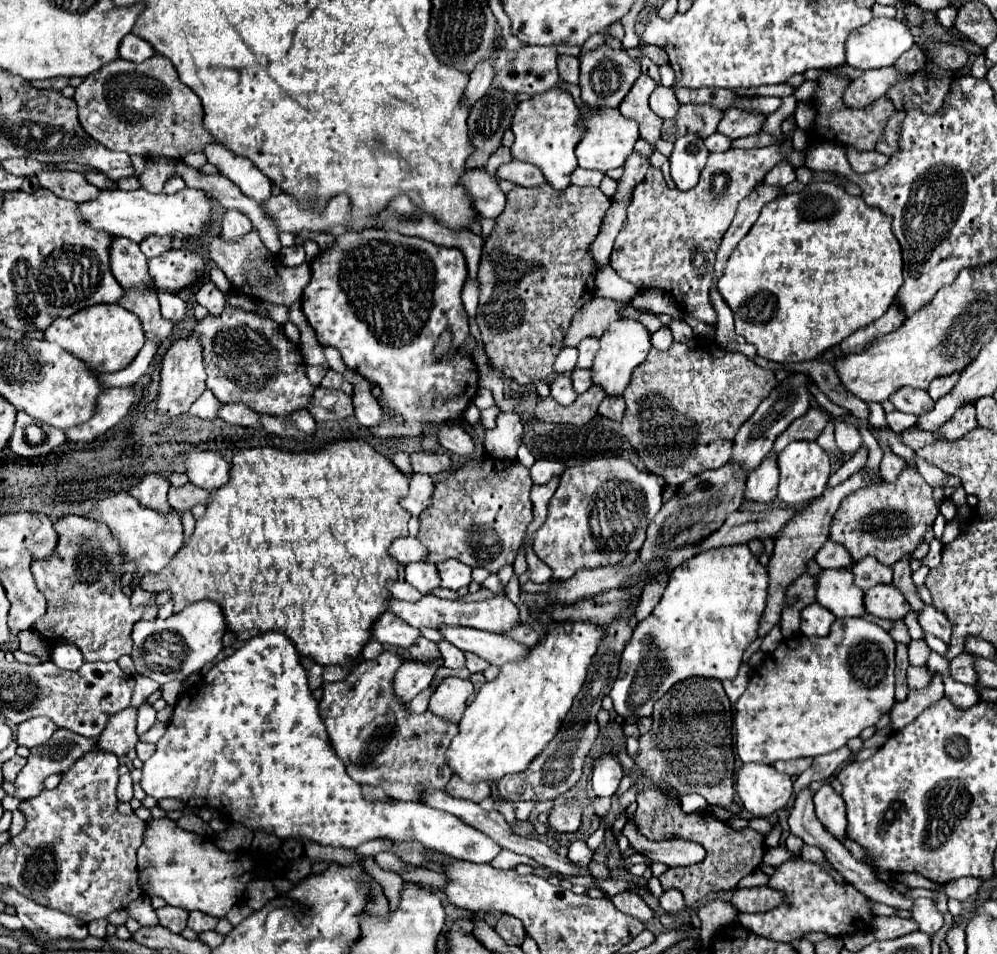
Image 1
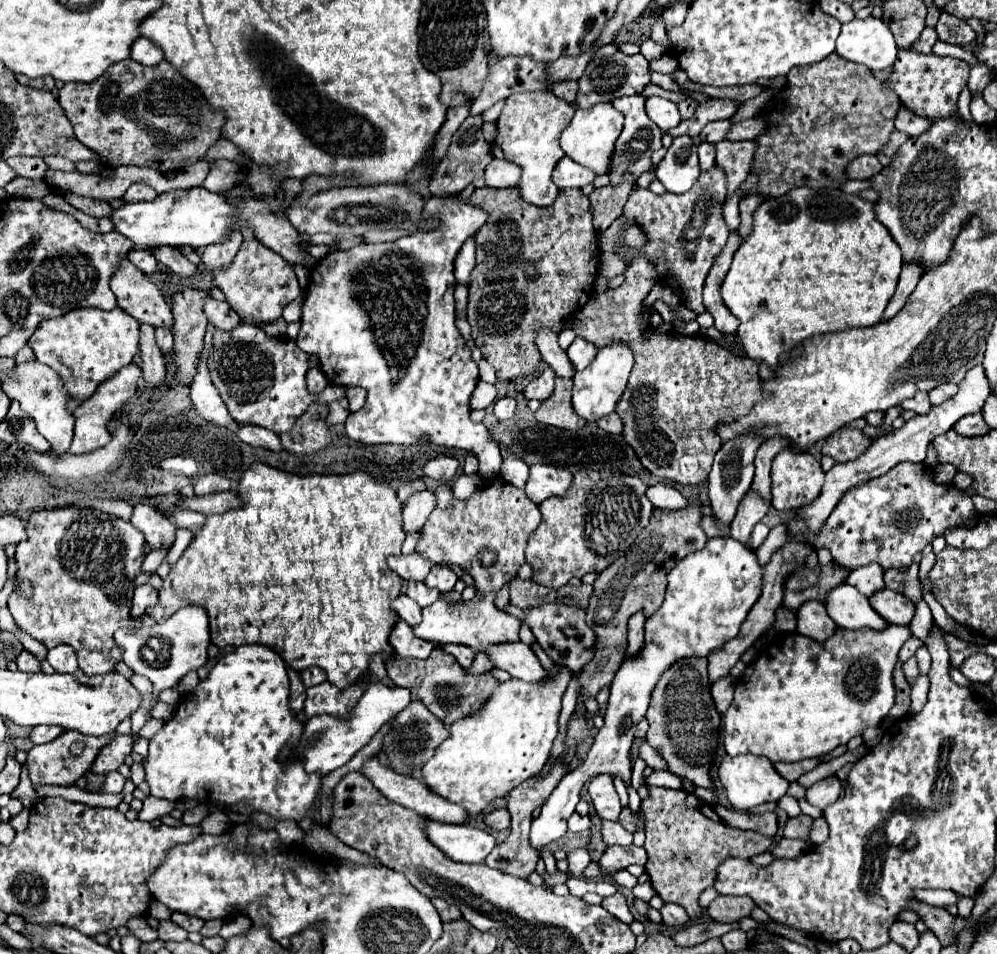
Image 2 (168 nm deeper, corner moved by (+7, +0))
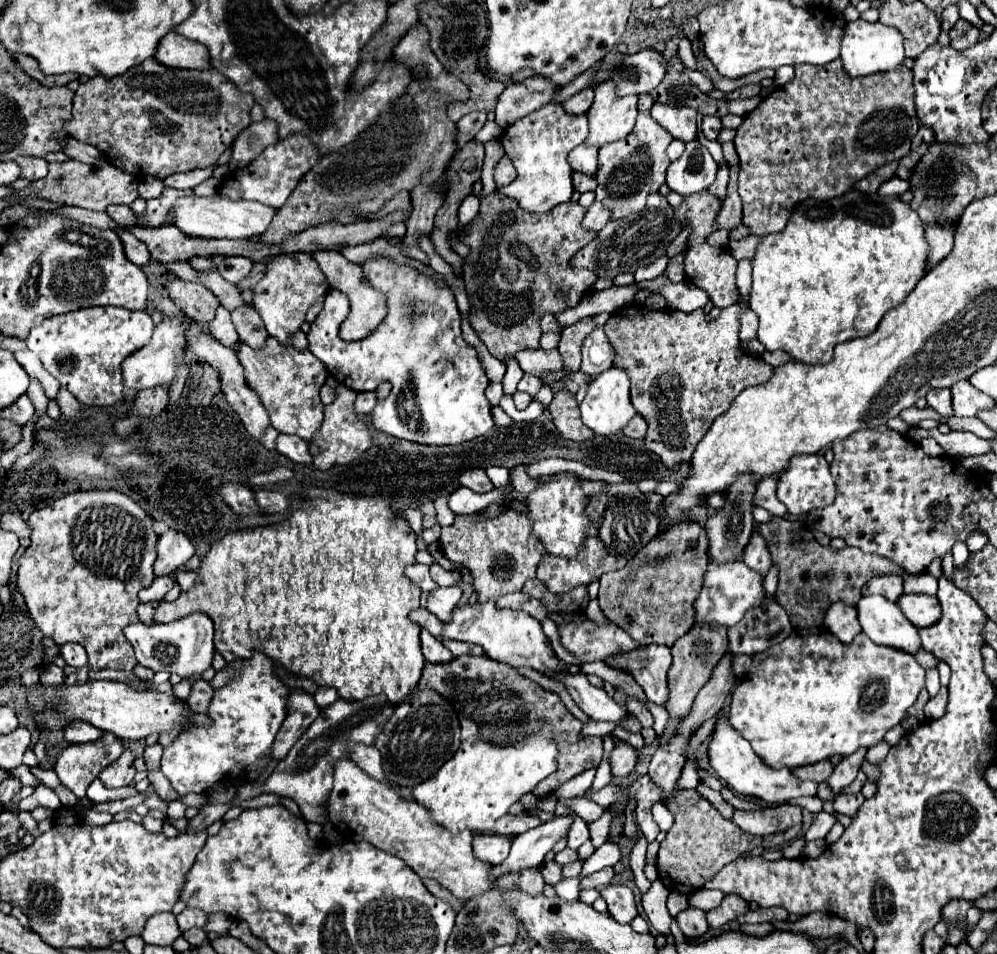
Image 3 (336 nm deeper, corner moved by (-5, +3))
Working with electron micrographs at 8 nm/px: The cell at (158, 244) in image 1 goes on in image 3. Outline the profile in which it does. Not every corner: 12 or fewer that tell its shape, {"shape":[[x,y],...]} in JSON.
{"shape":[[199,272],[201,284],[235,310],[245,304],[241,292],[219,272]]}

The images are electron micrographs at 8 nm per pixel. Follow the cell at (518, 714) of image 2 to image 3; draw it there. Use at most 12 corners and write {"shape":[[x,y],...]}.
{"shape":[[551,726],[465,740],[413,798],[451,834],[487,832],[555,772]]}

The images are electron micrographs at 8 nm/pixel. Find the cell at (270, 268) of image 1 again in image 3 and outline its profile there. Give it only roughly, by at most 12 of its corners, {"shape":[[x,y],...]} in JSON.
{"shape":[[311,254],[267,262],[253,308],[291,346],[307,310],[329,290]]}

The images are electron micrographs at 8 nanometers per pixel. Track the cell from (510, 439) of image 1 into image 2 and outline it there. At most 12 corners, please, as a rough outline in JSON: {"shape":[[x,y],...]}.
{"shape":[[501,397],[495,403],[499,421],[511,419],[515,413],[515,399]]}

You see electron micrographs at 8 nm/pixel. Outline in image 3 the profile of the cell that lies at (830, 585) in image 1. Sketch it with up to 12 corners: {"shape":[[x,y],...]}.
{"shape":[[863,596],[863,632],[879,646],[921,650],[913,626],[895,602]]}

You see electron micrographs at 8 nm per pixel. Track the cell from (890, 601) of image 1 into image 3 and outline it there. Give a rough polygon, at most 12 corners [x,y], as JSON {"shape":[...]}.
{"shape":[[903,594],[897,604],[917,628],[939,620],[935,596]]}

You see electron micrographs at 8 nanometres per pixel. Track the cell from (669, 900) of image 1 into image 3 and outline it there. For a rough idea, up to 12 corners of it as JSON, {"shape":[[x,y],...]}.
{"shape":[[689,906],[677,920],[687,938],[699,938],[709,930],[705,912]]}

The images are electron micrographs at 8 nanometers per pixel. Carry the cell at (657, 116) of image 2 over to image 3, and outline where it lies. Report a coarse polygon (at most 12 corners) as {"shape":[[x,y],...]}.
{"shape":[[655,104],[651,118],[673,138],[697,138],[697,112]]}

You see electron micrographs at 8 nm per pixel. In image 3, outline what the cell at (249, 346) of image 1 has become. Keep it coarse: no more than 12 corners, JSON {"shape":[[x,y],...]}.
{"shape":[[271,336],[237,356],[277,432],[311,440],[329,376]]}

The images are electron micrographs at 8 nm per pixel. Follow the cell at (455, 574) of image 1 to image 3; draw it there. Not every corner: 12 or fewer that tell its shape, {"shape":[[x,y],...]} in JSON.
{"shape":[[431,564],[431,578],[439,586],[453,586],[461,580],[455,570]]}

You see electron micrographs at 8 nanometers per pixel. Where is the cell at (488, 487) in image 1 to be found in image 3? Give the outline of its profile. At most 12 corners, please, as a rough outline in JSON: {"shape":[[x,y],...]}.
{"shape":[[513,510],[455,516],[439,544],[479,602],[519,592],[545,554]]}

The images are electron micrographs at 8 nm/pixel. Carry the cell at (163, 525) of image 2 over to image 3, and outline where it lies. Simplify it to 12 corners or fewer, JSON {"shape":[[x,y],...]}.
{"shape":[[185,534],[159,536],[155,576],[169,576],[195,554]]}

